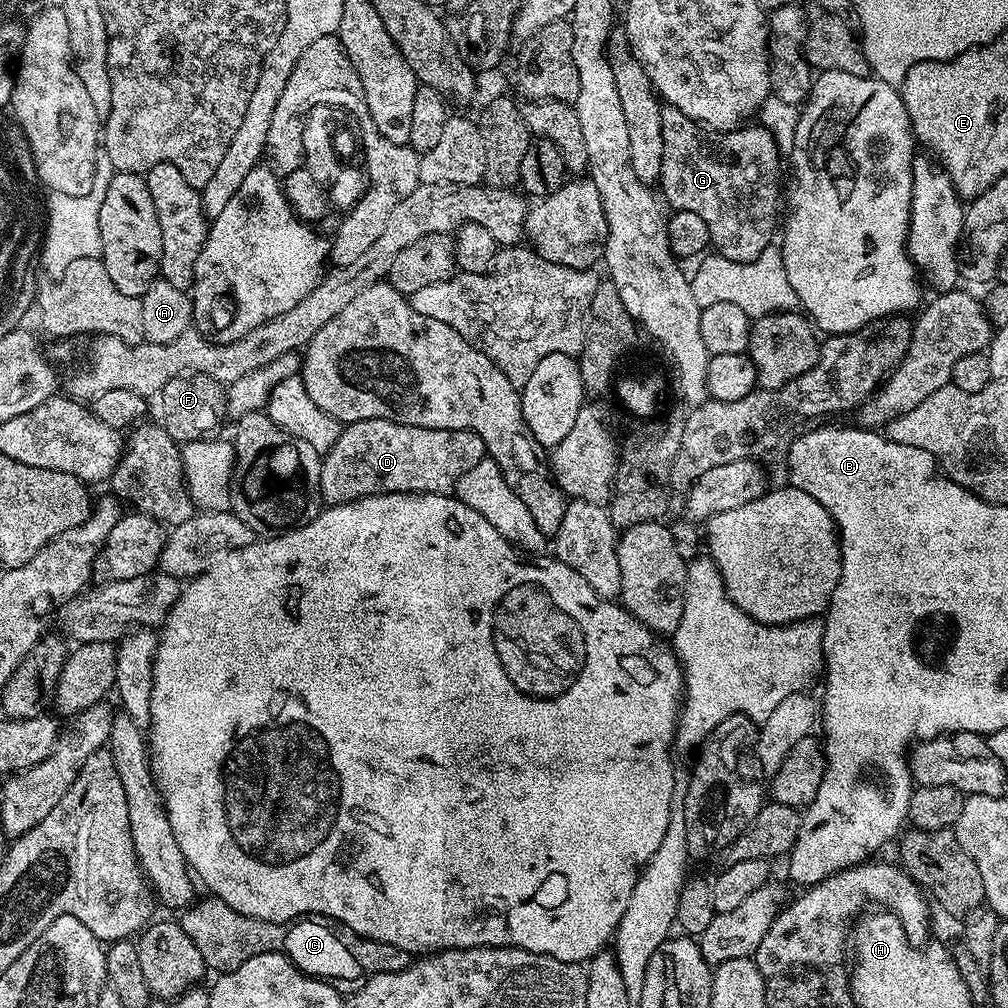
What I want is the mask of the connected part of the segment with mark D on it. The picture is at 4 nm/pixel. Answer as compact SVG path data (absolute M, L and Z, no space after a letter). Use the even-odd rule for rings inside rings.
M366 418L362 422L343 425L338 434L338 442L334 442L334 446L329 452L323 453L320 462L322 466L320 499L325 505L331 506L333 504L350 504L353 500L360 500L364 496L377 496L378 494L390 494L391 492L438 492L448 494L455 489L458 478L462 478L462 474L466 474L466 470L478 466L478 462L482 462L485 458L486 453L482 438L478 438L478 434L474 434L470 430L438 430L437 428L423 428L422 426L406 426L400 423L399 420Z

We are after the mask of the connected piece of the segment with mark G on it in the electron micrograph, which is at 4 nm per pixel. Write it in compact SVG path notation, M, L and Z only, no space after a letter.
M661 107L662 118L662 170L658 181L659 191L664 191L663 199L668 199L667 207L672 210L698 214L710 230L711 247L721 256L738 263L756 260L773 243L772 235L777 235L776 211L782 204L782 184L780 188L780 159L782 153L772 133L763 126L741 126L732 132L713 132L702 124L691 120L682 110Z

